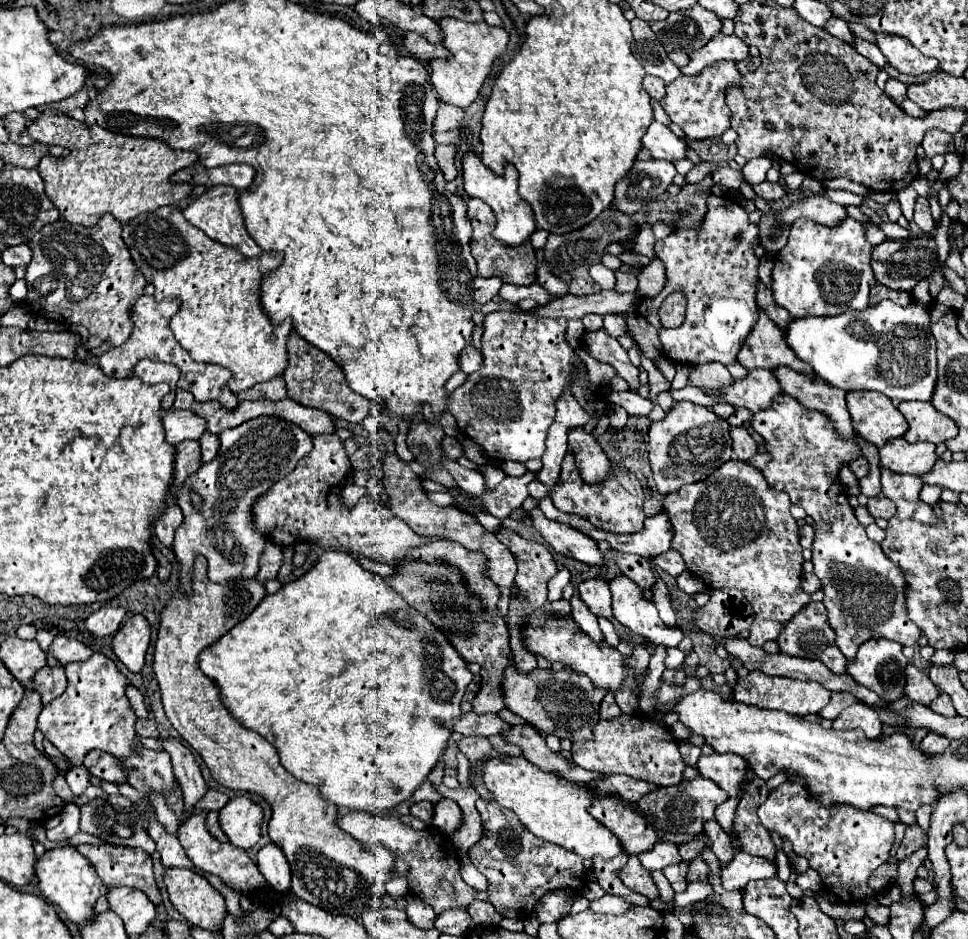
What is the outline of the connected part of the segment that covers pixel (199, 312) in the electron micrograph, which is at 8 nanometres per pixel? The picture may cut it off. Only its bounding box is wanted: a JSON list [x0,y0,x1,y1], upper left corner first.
[123,207,291,393]

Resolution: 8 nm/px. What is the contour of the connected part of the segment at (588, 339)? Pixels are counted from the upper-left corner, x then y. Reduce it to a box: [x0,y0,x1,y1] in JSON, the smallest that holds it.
[583,329,641,393]

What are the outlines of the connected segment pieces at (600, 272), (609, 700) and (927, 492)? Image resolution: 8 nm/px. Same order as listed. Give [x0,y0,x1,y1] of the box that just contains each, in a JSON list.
[[589,263,615,289],[601,693,621,719],[921,485,943,505]]

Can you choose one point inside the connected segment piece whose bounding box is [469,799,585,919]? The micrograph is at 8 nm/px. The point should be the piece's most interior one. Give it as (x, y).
(521, 868)

